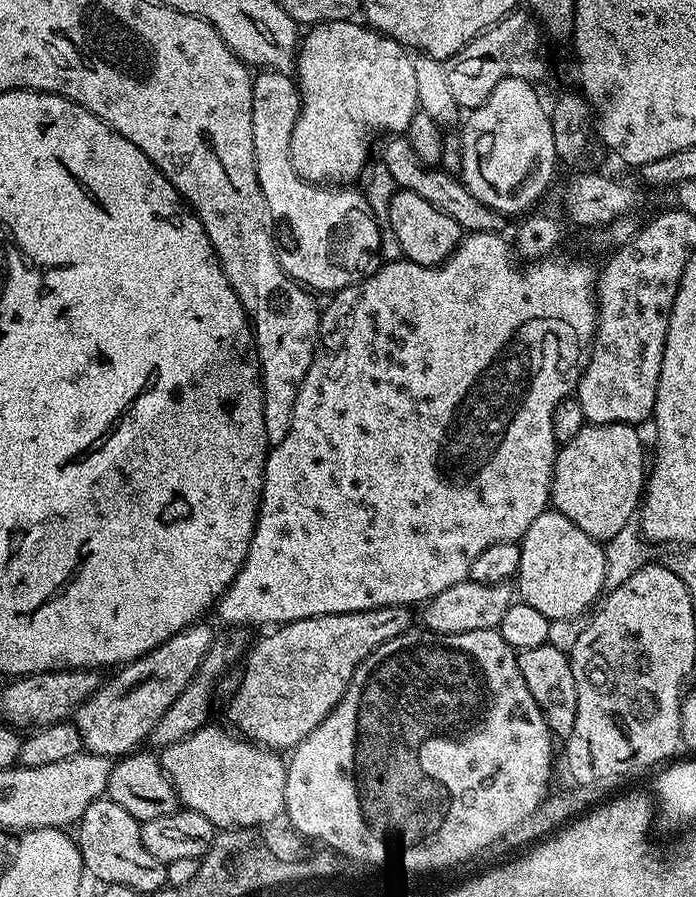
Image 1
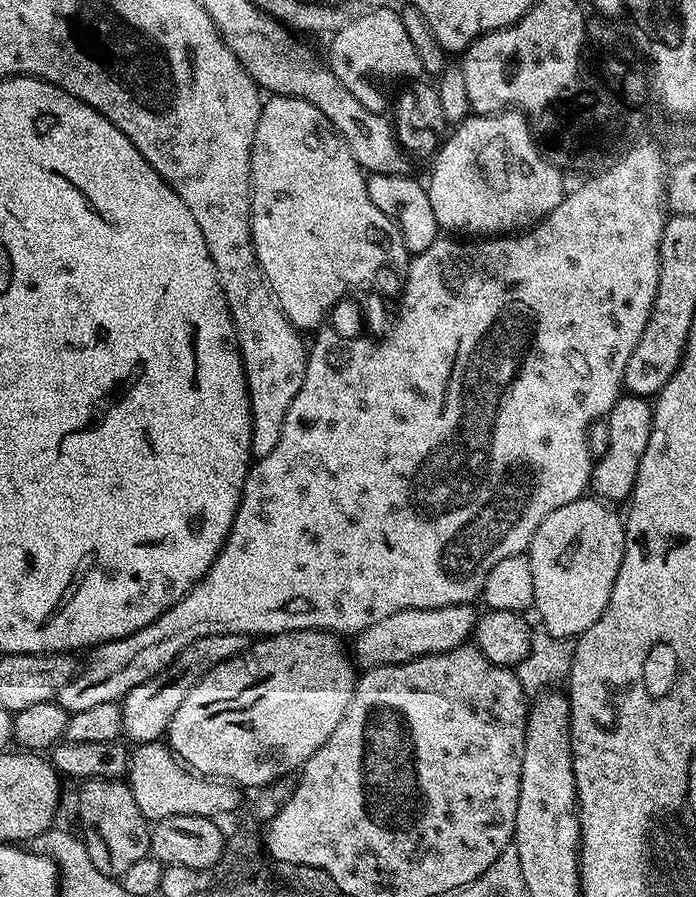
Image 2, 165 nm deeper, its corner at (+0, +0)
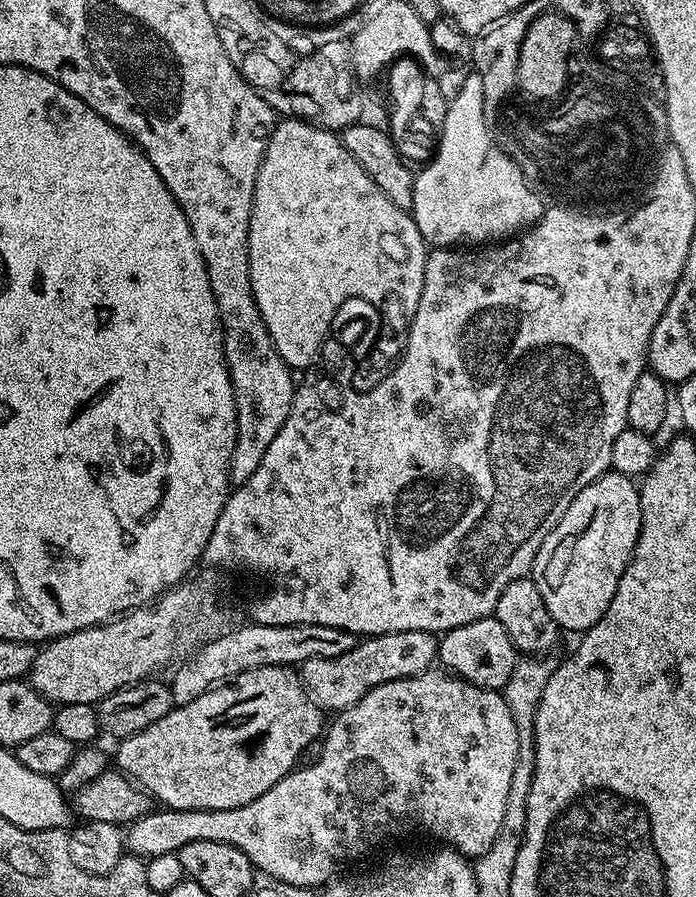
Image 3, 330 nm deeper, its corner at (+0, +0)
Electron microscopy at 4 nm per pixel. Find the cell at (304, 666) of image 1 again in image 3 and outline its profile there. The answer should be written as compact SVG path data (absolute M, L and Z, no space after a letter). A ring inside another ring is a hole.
M282 664L278 666L258 666L238 674L226 684L211 688L206 694L194 698L194 702L175 705L172 712L166 714L166 718L158 718L158 722L153 722L151 726L146 726L146 730L138 730L138 734L130 734L123 737L117 743L120 745L116 748L116 756L114 752L114 764L129 780L143 788L149 796L155 798L159 803L161 800L161 805L164 808L177 808L178 810L234 810L238 806L246 806L246 802L254 802L254 798L266 794L266 790L270 790L270 786L274 786L274 782L281 780L282 777L288 775L299 765L302 750L313 747L321 739L322 733L326 728L324 716L325 713L322 709L304 691L303 683L295 667Z

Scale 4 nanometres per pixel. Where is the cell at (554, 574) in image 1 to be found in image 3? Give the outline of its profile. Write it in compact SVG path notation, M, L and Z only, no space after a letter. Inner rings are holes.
M618 471L605 472L582 489L574 502L570 502L558 526L546 534L542 546L536 551L530 573L530 579L538 586L538 594L542 594L542 602L546 602L546 610L550 610L550 618L554 618L557 629L564 631L565 628L568 632L583 634L594 626L594 622L598 622L598 618L602 618L602 614L606 614L606 606L610 606L614 590L618 590L618 582L638 542L641 526L642 506L637 481Z

